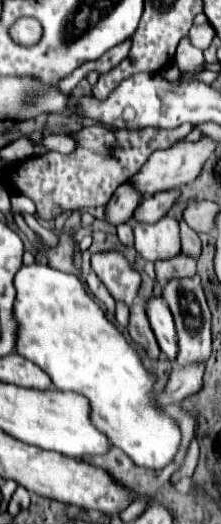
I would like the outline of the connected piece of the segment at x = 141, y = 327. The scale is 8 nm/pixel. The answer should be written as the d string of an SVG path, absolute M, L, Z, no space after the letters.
M133 303L129 307L129 325L127 325L127 329L129 329L131 339L137 341L139 345L143 345L151 357L157 357L161 353L159 345L153 337L153 331L149 327L149 319L147 319L143 303Z

